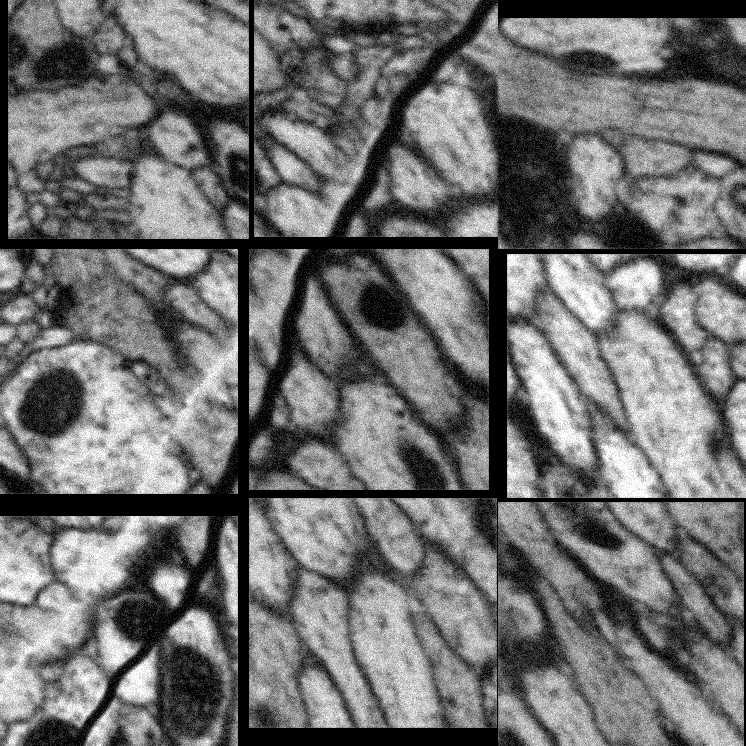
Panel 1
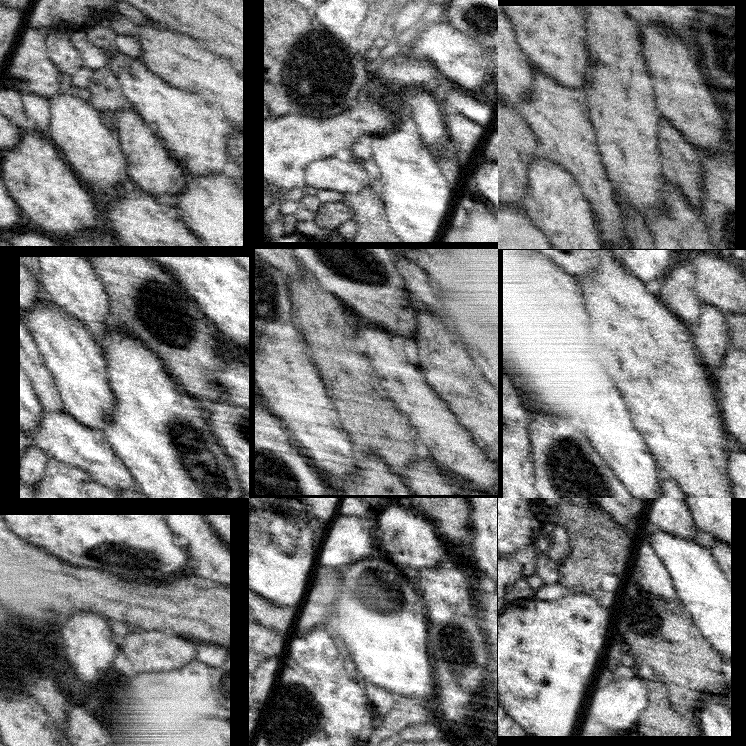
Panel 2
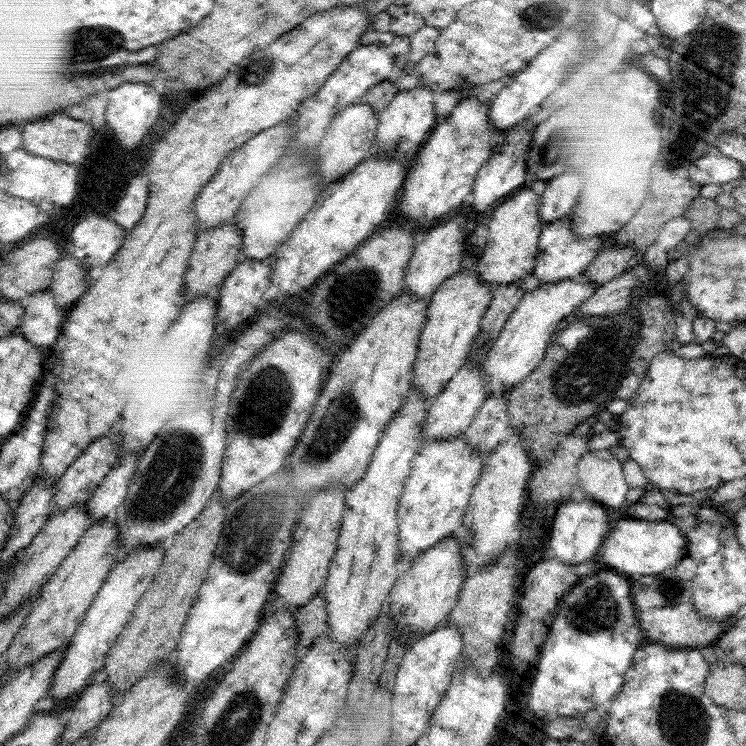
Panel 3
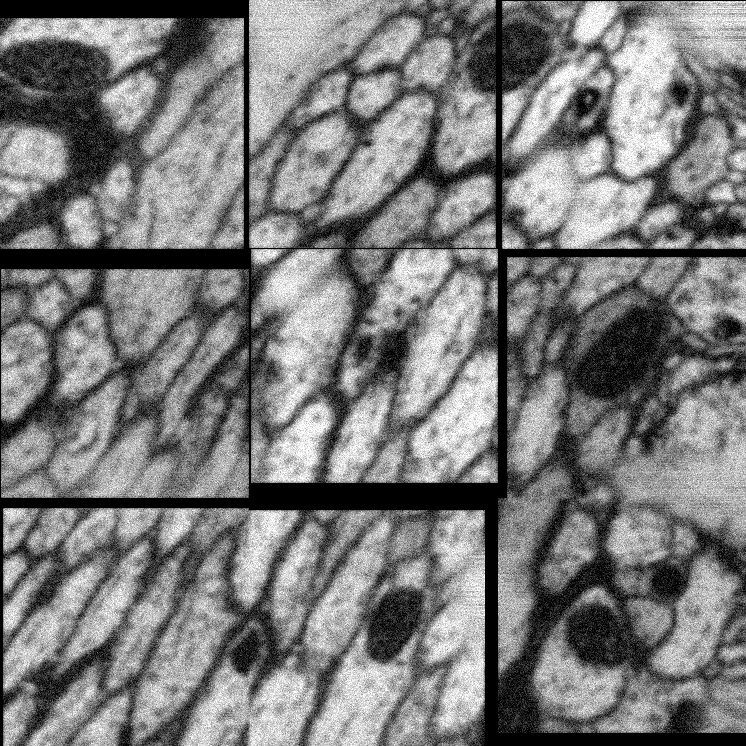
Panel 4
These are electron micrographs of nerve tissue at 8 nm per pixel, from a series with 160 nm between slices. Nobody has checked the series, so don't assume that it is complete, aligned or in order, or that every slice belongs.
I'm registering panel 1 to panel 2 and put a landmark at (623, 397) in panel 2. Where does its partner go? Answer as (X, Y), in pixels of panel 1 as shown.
(621, 407)

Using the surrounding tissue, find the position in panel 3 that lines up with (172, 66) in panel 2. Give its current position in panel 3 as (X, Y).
(303, 76)

